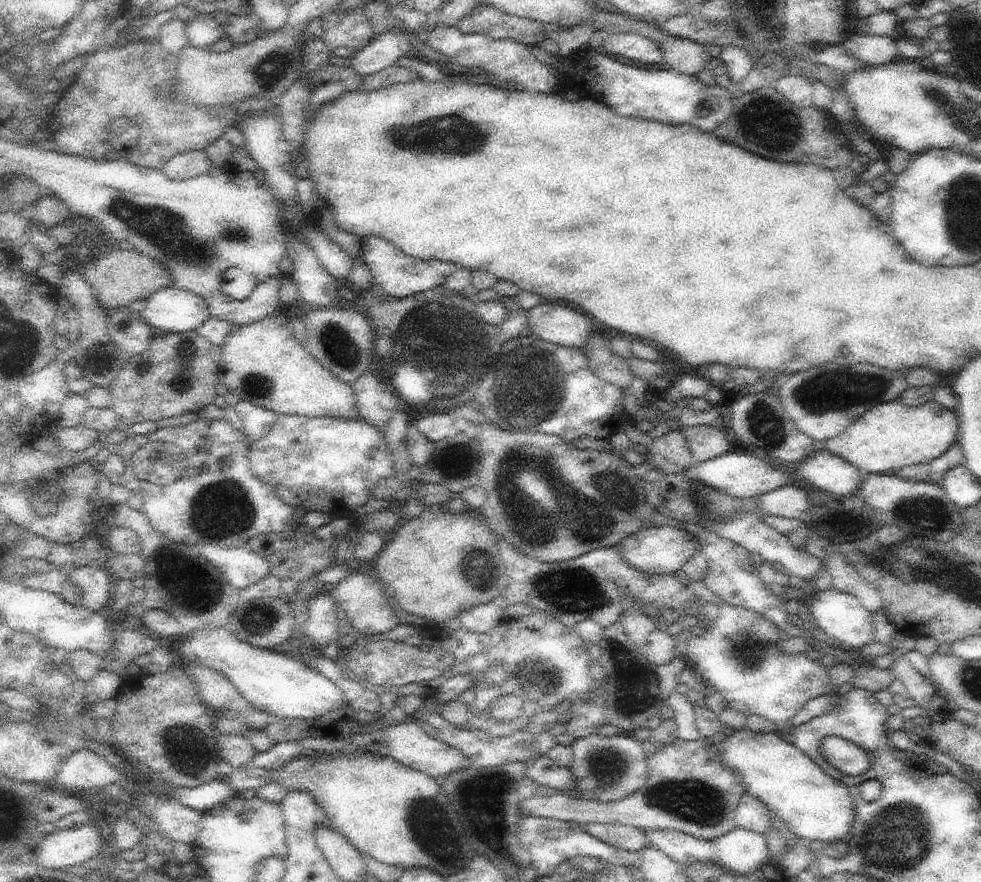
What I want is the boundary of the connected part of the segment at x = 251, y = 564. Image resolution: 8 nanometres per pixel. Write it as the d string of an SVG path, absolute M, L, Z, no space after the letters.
M199 544L198 548L198 553L213 562L236 590L241 591L272 573L271 562L248 546L224 548Z

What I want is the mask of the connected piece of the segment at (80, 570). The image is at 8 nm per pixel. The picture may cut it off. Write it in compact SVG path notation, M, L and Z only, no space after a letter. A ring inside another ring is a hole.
M84 565L69 570L70 580L78 587L82 605L98 612L111 603L112 588L115 585L111 574L104 567Z

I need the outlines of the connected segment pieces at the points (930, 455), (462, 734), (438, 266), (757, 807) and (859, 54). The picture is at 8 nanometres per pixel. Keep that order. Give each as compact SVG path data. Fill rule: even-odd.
M932 399L919 407L909 407L902 401L880 403L867 410L858 420L854 421L844 432L826 441L825 448L832 454L841 456L846 462L853 464L863 474L896 474L904 467L913 467L922 463L931 463L942 456L953 442L959 440L959 417L956 410L946 409Z
M435 703L426 704L426 722L436 728L438 738L444 741L447 745L454 747L464 753L472 762L482 767L499 767L512 761L528 762L537 751L536 736L528 732L527 729L511 732L510 735L493 737L488 736L488 733L480 731L478 728L462 729L448 722L440 713L438 706Z
M382 237L364 238L361 241L359 256L370 269L375 284L381 286L386 294L401 299L444 285L446 279L459 269L459 266L451 262L438 259L423 261L422 259L412 258Z
M749 792L740 799L738 808L736 809L735 819L738 827L763 835L766 834L766 830L768 830L768 828L774 827L769 808L761 800L758 800L758 798L752 796Z
M852 33L841 46L850 56L860 60L864 65L881 65L893 61L900 56L896 47L897 37L886 35L861 35Z

